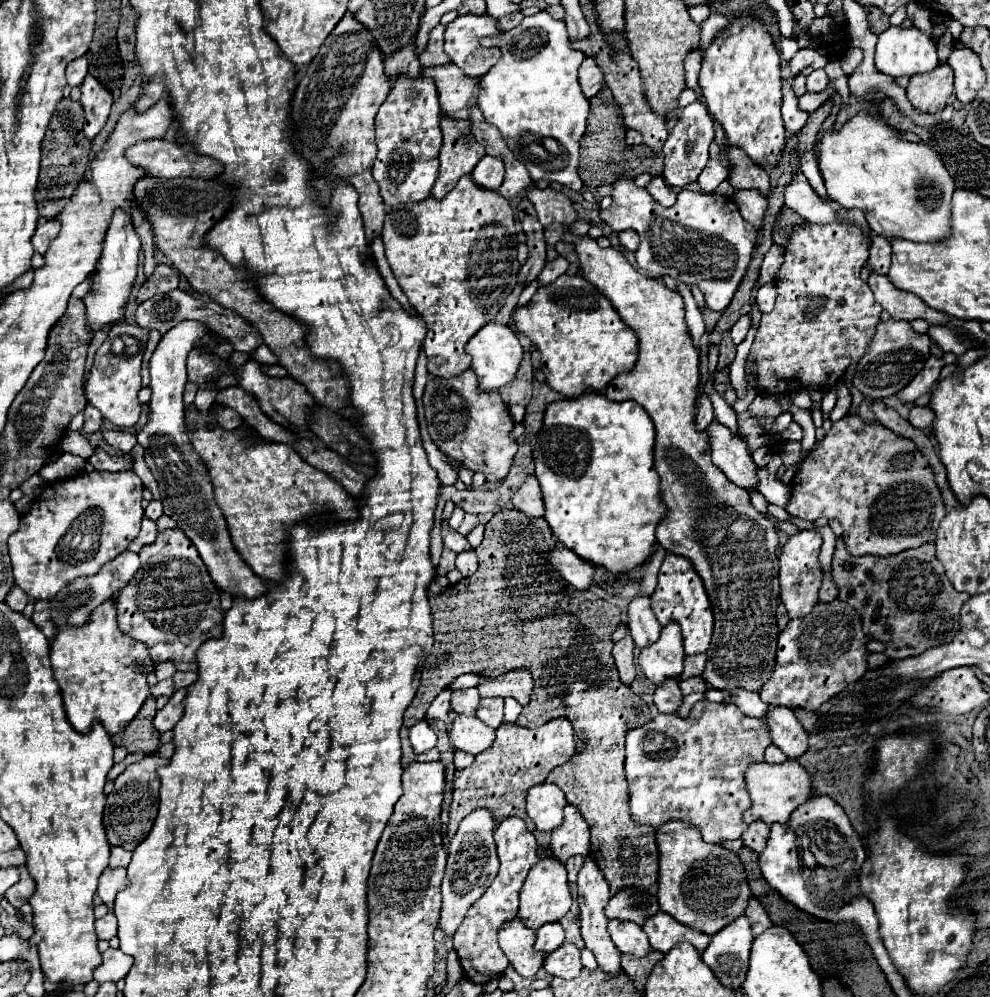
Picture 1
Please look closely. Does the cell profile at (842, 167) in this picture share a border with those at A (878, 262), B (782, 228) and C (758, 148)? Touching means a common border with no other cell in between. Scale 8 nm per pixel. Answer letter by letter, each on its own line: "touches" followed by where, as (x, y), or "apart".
A: touches (881, 235)
B: apart
C: apart

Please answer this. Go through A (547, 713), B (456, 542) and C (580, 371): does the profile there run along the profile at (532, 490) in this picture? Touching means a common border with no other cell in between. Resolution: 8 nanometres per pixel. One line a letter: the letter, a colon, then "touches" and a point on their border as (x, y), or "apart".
A: touches (527, 516)
B: apart
C: apart

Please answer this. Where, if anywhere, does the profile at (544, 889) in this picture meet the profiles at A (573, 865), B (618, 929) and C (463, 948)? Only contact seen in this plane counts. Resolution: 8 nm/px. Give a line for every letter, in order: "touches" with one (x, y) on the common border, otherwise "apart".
A: touches (566, 874)
B: apart
C: touches (522, 886)

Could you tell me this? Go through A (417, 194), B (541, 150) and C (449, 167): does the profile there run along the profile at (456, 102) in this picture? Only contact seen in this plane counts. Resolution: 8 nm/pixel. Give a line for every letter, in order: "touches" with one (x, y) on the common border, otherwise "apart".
A: touches (435, 92)
B: touches (479, 88)
C: touches (453, 119)

